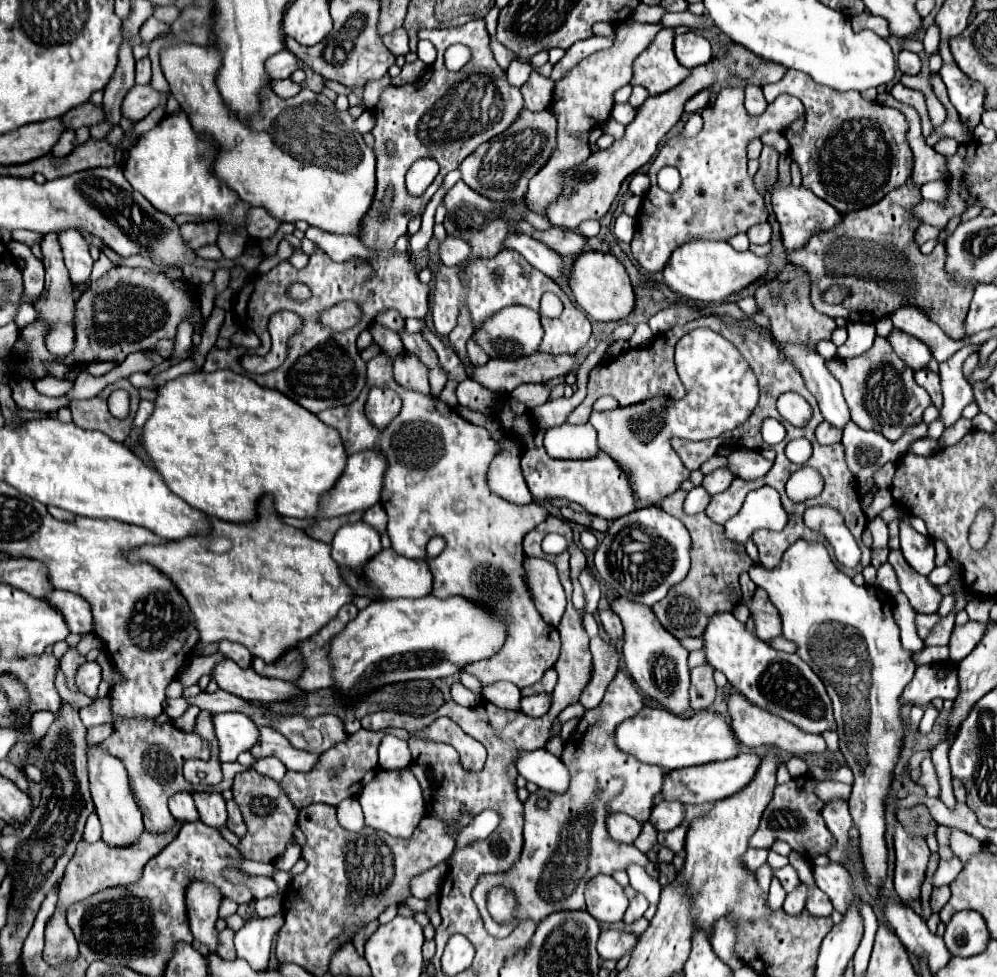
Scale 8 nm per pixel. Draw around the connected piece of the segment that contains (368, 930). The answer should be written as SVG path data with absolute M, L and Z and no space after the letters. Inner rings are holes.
M377 920L375 922L371 922L371 924L367 924L359 934L355 934L355 938L353 938L353 946L357 948L357 952L363 956L363 946L365 946L365 942L367 942L367 938L377 930Z

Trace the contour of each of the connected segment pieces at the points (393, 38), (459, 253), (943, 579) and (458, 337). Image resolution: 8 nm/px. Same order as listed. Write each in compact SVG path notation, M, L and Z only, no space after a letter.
M397 28L397 30L389 32L389 34L385 34L383 42L395 56L405 56L409 52L409 38L407 38L405 28Z
M445 236L445 240L439 242L439 256L441 256L441 262L445 266L455 266L459 262L466 259L471 251L471 246L463 240L463 238L457 238L457 236Z
M939 566L939 568L935 568L935 570L927 576L927 580L931 580L931 584L935 584L935 586L947 584L949 578L951 578L951 568L949 568L949 566Z
M463 310L461 316L459 316L457 328L453 328L453 332L447 336L447 340L449 340L451 348L457 352L457 356L461 358L461 362L463 362L465 366L471 364L469 358L467 358L467 350L465 350L465 342L471 338L471 334L473 334L473 326L471 326L471 320L469 320L467 312Z

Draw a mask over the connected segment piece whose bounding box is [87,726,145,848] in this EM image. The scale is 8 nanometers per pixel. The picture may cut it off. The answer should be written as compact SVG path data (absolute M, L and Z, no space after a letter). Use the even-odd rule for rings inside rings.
M93 726L87 730L87 756L89 756L89 782L91 782L91 798L95 802L97 816L101 816L101 828L103 828L103 842L111 844L111 848L127 848L131 844L139 842L141 832L145 830L141 820L141 810L137 808L133 794L129 790L127 772L123 764L109 756L105 750L101 750L101 742L111 736L111 726Z

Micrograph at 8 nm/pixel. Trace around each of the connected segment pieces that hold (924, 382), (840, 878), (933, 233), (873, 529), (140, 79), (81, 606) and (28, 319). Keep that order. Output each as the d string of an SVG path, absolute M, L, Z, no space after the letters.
M923 368L923 370L915 370L915 380L917 380L919 386L923 386L923 388L929 392L933 404L935 404L937 408L941 408L943 398L941 398L941 392L939 392L939 374Z
M831 862L827 866L815 866L813 876L815 876L815 884L833 902L835 910L839 910L843 914L851 900L851 878L849 878L847 870L839 868L839 864Z
M927 224L919 226L917 232L915 232L917 246L923 246L923 242L927 242L927 240L937 240L939 238L939 232L941 232L939 228L933 228L933 226L927 226Z
M873 518L869 524L867 524L869 532L873 534L873 548L881 548L881 546L887 546L887 524L883 522L883 518Z
M143 58L137 62L137 84L151 84L151 60Z
M53 590L45 598L57 612L61 612L61 616L65 618L65 624L71 632L75 632L75 634L91 632L91 620L93 620L91 606L79 594Z
M21 304L19 310L17 310L17 316L15 316L15 324L19 328L25 328L27 324L35 322L37 320L37 308L33 308L33 304Z

